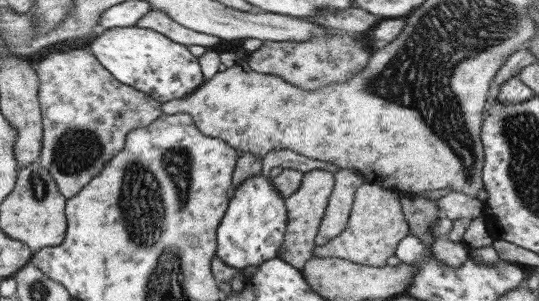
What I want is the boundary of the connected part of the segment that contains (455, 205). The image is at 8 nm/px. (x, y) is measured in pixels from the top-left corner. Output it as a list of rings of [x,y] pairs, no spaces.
[[[451,192],[435,201],[441,210],[441,216],[456,219],[468,219],[479,217],[484,210],[484,203],[475,197],[466,196],[462,192]]]

